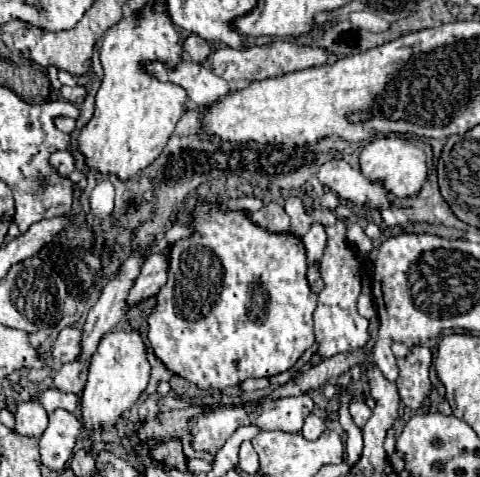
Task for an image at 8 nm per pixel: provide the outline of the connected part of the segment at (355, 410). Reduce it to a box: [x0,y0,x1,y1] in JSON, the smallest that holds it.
[350,400,372,428]

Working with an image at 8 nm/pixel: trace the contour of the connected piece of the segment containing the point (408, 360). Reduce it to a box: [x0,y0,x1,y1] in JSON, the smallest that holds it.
[396,346,432,410]

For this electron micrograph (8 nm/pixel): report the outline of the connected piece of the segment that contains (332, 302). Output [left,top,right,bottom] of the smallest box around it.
[314,220,370,358]

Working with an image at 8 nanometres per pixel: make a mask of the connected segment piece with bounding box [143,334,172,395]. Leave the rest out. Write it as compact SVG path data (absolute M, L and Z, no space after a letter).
M143 334L143 339L148 347L147 356L151 366L151 375L145 392L148 395L152 395L156 392L156 388L162 380L170 380L170 378L172 378L172 372L170 372L170 370L168 370L168 368L166 368L166 366L156 358L156 356L154 356L154 352L148 344L146 334Z

